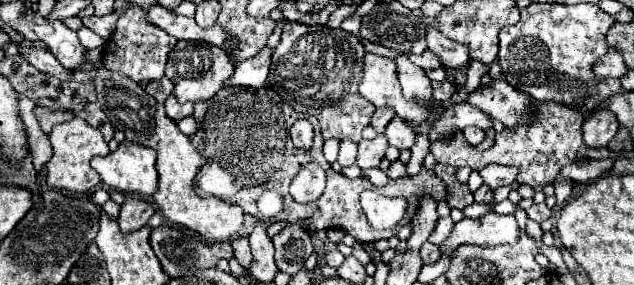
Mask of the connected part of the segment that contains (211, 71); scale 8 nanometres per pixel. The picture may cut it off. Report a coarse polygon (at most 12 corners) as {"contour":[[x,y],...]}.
{"contour":[[178,40],[166,76],[180,104],[210,100],[232,74],[224,50]]}

